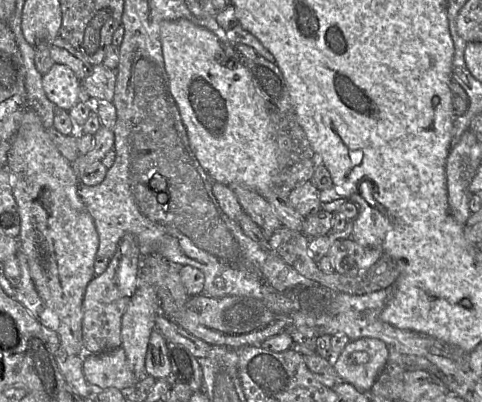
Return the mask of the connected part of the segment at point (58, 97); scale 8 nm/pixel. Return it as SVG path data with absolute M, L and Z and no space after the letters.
M55 63L42 76L43 89L47 98L56 106L69 111L79 101L81 80L66 65Z

